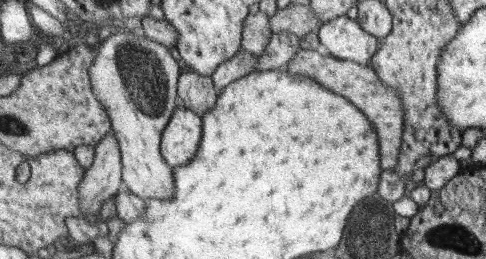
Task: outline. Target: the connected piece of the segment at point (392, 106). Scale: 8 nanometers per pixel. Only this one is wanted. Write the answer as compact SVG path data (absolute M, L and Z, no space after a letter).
M299 49L289 61L286 71L291 75L311 77L319 84L325 85L331 92L345 96L353 101L371 122L377 138L379 138L379 166L383 170L393 170L397 166L399 149L403 146L403 100L399 92L391 90L377 77L373 69L362 66L351 60L339 60L330 55L321 55L314 50Z

